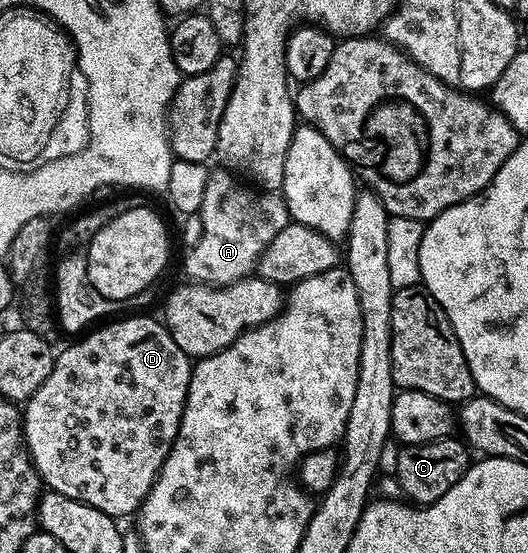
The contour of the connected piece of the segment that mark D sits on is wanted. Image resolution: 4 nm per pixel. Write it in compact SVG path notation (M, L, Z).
M129 316L126 320L116 320L109 322L114 322L114 324L106 323L104 326L94 327L92 331L78 339L82 339L78 344L71 345L66 352L58 351L56 353L53 369L51 374L47 374L43 386L39 386L39 390L35 390L35 394L24 401L23 427L29 456L33 459L37 473L41 475L42 485L48 491L58 492L67 498L75 498L79 502L87 502L91 506L95 506L95 510L103 510L103 514L122 518L121 516L129 515L132 517L140 509L141 503L145 501L147 494L153 489L153 483L157 481L157 476L161 472L163 462L171 450L173 440L177 437L177 431L181 425L185 399L187 398L187 386L193 373L193 364L188 354L179 350L179 346L175 346L175 338L171 338L168 328L160 319L152 320L149 316Z

